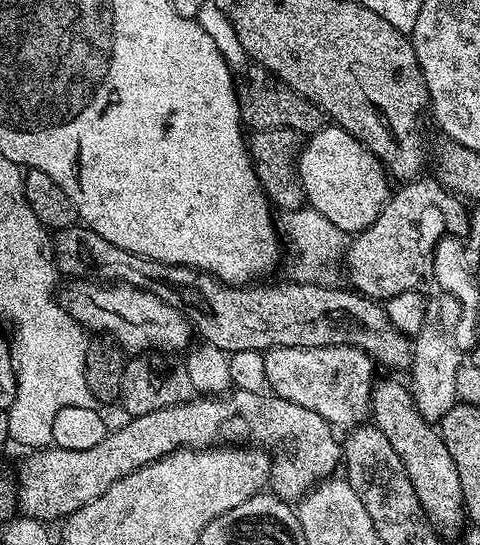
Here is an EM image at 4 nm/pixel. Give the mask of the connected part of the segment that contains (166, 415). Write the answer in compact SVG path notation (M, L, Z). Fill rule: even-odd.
M234 389L217 397L195 397L187 403L156 409L156 413L127 418L123 427L115 431L113 428L92 449L73 451L51 446L35 450L27 454L30 456L23 461L16 478L21 514L43 521L62 521L112 489L120 477L128 477L128 473L174 451L184 447L250 445L255 441L265 444L272 456L269 486L273 494L287 501L301 500L314 484L331 478L337 467L339 470L344 459L343 444L334 436L335 428L320 413L312 413L312 409L304 409L304 405L296 405L273 393L265 394Z

